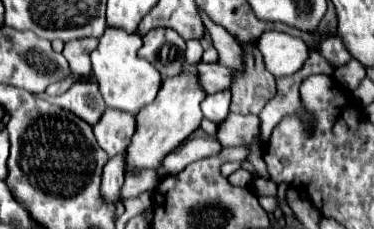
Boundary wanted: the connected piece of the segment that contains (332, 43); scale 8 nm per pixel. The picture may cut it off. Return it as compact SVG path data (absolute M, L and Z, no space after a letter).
M337 35L321 41L321 55L325 55L329 59L329 63L335 65L335 67L341 67L341 65L345 65L353 59L351 53L347 53L347 47L343 45L343 39L339 39Z

